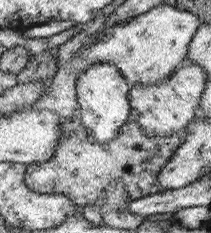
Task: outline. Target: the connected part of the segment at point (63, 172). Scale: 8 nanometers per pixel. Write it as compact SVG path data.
M133 119L122 128L118 138L110 143L102 143L90 133L84 140L72 135L60 143L53 160L28 166L27 184L35 192L65 194L83 208L89 205L105 208L105 193L117 181L123 183L133 201L163 193L166 189L158 183L159 172L181 146L181 140L182 135L149 136Z

